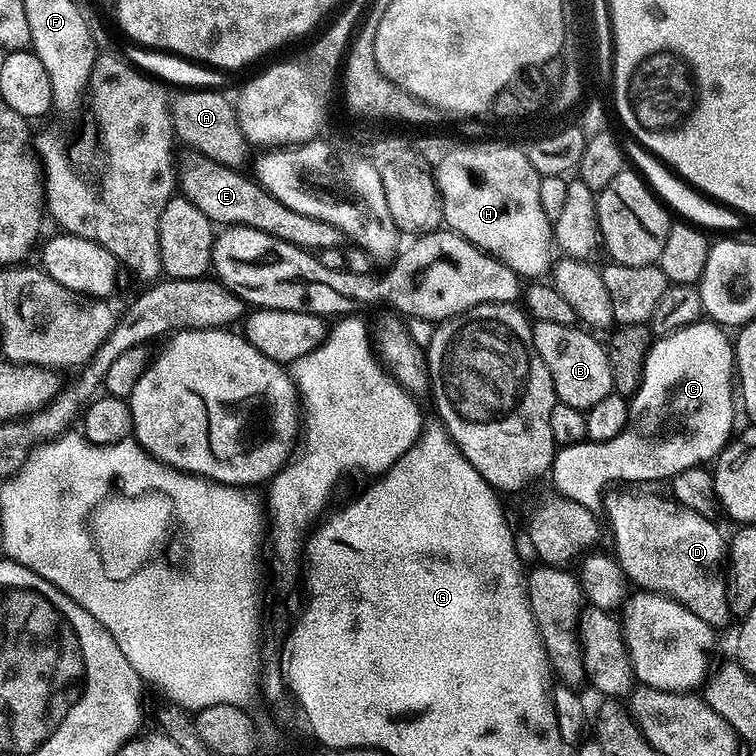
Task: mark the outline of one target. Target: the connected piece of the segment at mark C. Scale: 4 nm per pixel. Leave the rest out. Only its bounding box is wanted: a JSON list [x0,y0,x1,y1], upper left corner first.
[550,318,738,513]

